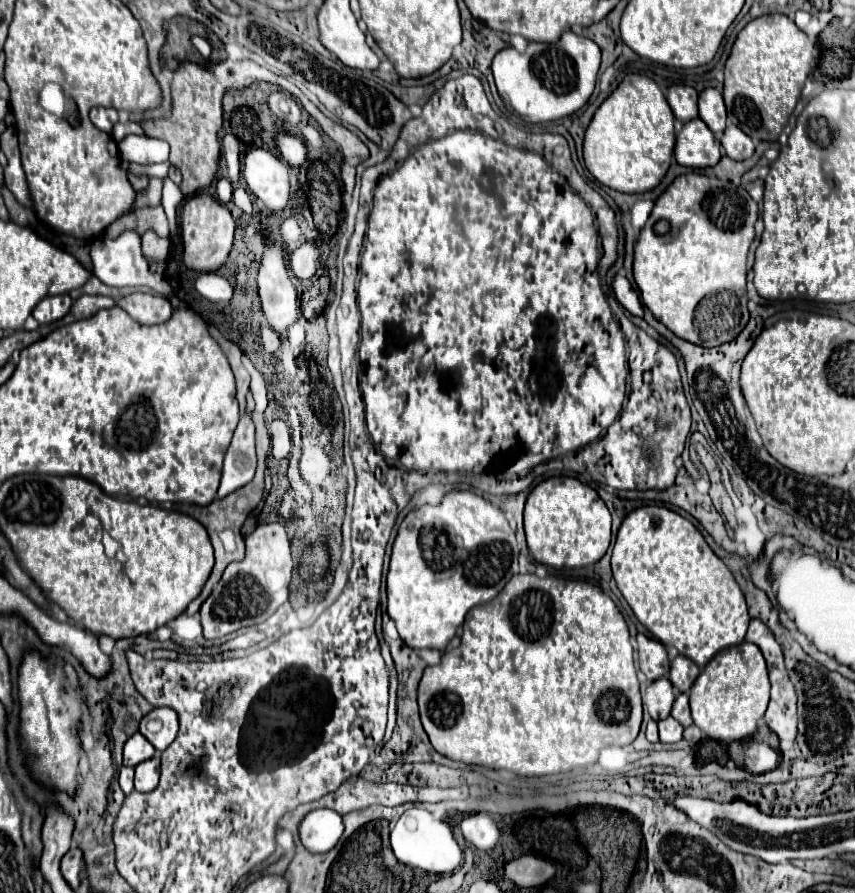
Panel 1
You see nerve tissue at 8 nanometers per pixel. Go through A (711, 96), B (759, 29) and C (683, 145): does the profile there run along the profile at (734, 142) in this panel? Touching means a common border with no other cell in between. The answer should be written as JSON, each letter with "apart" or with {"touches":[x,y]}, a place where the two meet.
{"A":{"touches":[724,129]},"B":{"touches":[742,131]},"C":{"touches":[720,145]}}

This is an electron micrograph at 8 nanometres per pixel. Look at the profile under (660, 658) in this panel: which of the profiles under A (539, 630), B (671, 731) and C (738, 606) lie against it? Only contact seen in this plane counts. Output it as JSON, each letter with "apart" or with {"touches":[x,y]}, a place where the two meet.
{"A":{"touches":[636,662]},"B":"apart","C":{"touches":[659,641]}}

